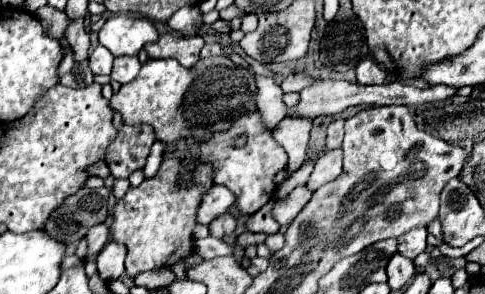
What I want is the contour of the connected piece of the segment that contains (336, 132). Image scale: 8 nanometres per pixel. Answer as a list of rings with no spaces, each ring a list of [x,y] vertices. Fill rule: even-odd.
[[[335,120],[331,122],[329,130],[327,130],[327,150],[331,148],[339,148],[343,142],[343,120]]]

